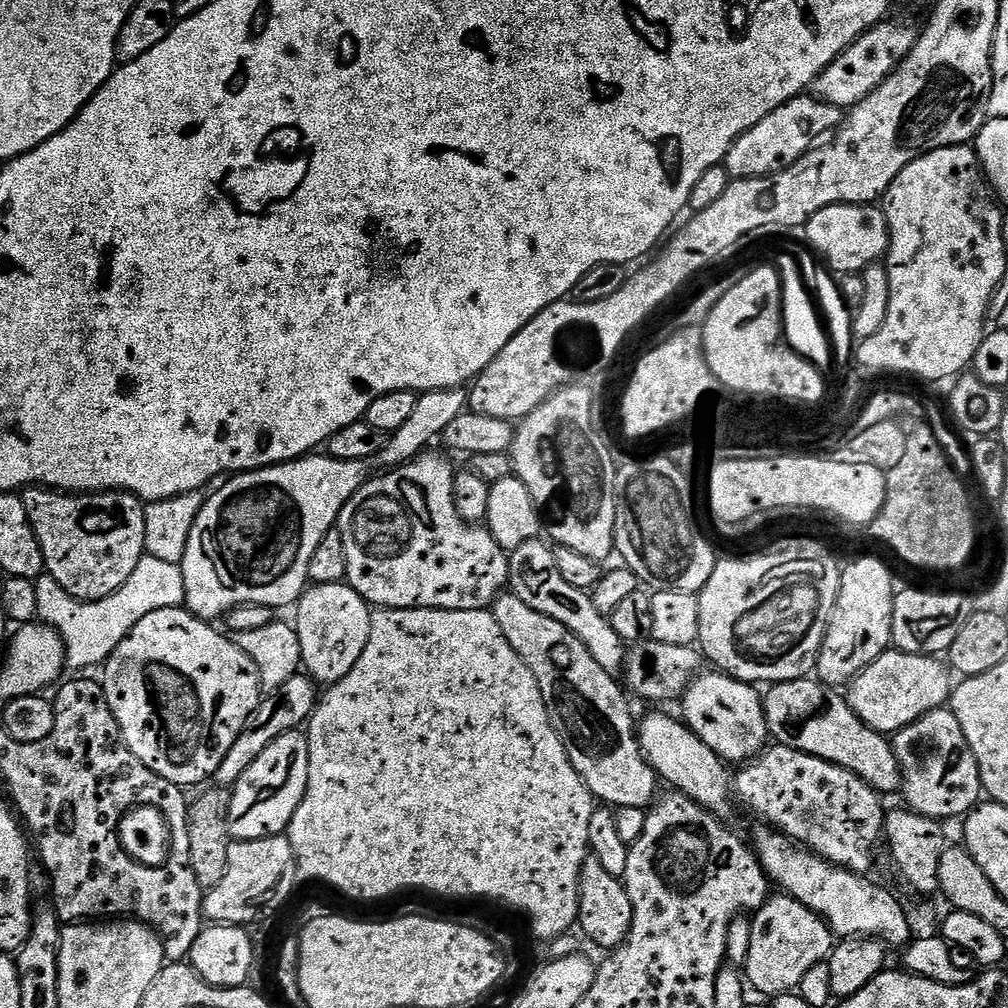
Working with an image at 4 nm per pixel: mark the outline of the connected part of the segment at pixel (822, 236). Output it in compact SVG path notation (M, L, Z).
M875 203L826 206L809 218L802 235L836 274L863 273L871 264L881 263L888 254L888 223L883 207Z

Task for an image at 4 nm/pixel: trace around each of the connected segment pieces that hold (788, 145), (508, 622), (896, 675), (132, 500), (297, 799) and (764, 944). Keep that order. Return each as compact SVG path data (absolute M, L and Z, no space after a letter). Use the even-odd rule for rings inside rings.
M815 95L796 96L790 102L778 106L758 126L746 130L732 143L724 156L723 166L733 180L749 180L772 176L775 172L785 172L798 158L802 158L812 147L835 133L842 123L841 109L816 99ZM828 132L828 133L827 133ZM825 135L825 136L824 136ZM824 136L824 137L823 137Z
M511 594L497 596L490 615L502 626L502 634L506 634L506 642L514 646L518 658L538 678L538 690L542 690L550 722L560 733L574 770L578 770L593 797L613 809L647 809L657 799L658 777L640 753L638 720L632 717L629 697L621 681L613 673L602 670L594 662L594 654L562 622L538 614L522 598Z
M899 650L883 652L847 685L848 704L854 714L858 714L862 722L866 722L866 726L885 734L900 732L910 726L910 722L949 703L954 679L952 680L953 673L946 664L944 669L943 663L945 664L943 659L934 656L919 656Z
M29 486L23 489L22 499L26 506L26 514L30 514L30 526L34 526L34 534L38 538L38 542L42 546L42 554L44 555L44 567L47 575L54 578L54 582L58 582L58 586L62 586L62 590L66 590L66 594L73 596L75 600L101 600L110 594L114 594L126 582L126 578L130 578L130 574L134 574L134 566L138 566L138 562L144 555L144 543L146 542L146 518L144 510L145 501L132 495L131 492L94 492L91 494L65 494L59 490L45 488L43 486Z
M303 731L287 732L282 734L238 778L238 782L231 789L232 801L228 807L228 835L232 840L257 840L258 838L270 838L287 833L290 822L302 802L302 798L308 789L308 771L310 770L310 754L308 753L308 738Z
M787 894L769 895L768 901L757 908L751 917L750 954L746 958L742 972L747 983L752 984L767 998L796 992L806 970L810 966L825 963L832 955L834 933L814 910L802 906L793 896Z

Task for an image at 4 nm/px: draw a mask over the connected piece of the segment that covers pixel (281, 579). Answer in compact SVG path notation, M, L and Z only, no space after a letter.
M309 454L300 457L298 460L287 460L285 464L271 464L268 468L256 468L252 472L241 472L225 479L219 485L221 488L209 500L207 497L201 503L200 512L196 516L194 526L190 530L190 538L184 547L184 557L179 566L182 570L182 582L184 583L184 604L188 611L193 616L199 616L202 620L212 622L215 621L215 616L220 616L220 618L227 617L231 608L237 608L243 604L261 604L277 610L283 610L287 604L289 606L295 605L309 587L308 571L310 570L310 558L314 558L314 550L318 550L318 542L322 542L322 538L326 538L326 534L337 527L340 512L346 506L346 502L363 484L367 484L373 475L372 466L374 466L372 460L342 462L338 458L327 454Z

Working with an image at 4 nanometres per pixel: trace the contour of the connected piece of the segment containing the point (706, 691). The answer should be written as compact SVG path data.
M711 671L697 675L684 691L678 704L684 711L683 723L687 724L695 736L702 738L702 742L706 742L710 750L720 755L721 760L751 761L764 751L770 740L761 693L756 693L757 689L745 680L736 680L733 676Z

